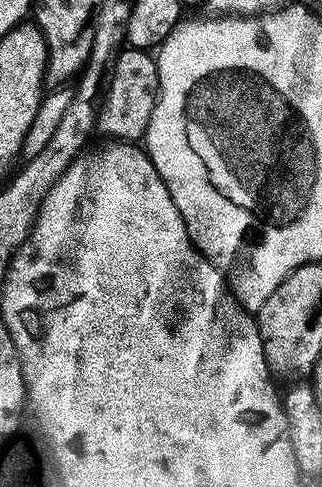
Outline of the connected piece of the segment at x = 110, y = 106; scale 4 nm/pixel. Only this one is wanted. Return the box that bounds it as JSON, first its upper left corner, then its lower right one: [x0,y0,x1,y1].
[98,50,161,144]

